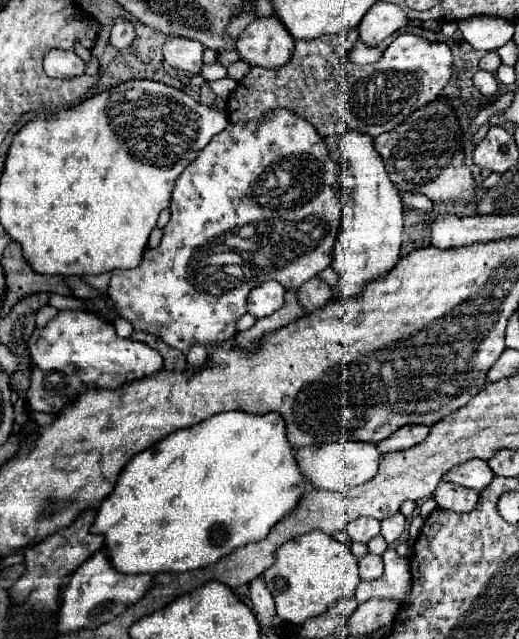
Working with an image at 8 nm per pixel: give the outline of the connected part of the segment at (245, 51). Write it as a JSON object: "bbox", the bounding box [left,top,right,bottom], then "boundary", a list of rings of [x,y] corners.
{"bbox":[235,18,293,68],"boundary":[[[255,18],[237,38],[235,50],[239,60],[247,62],[249,66],[261,68],[279,68],[287,64],[293,56],[291,34],[287,34],[285,26],[279,18]]]}

